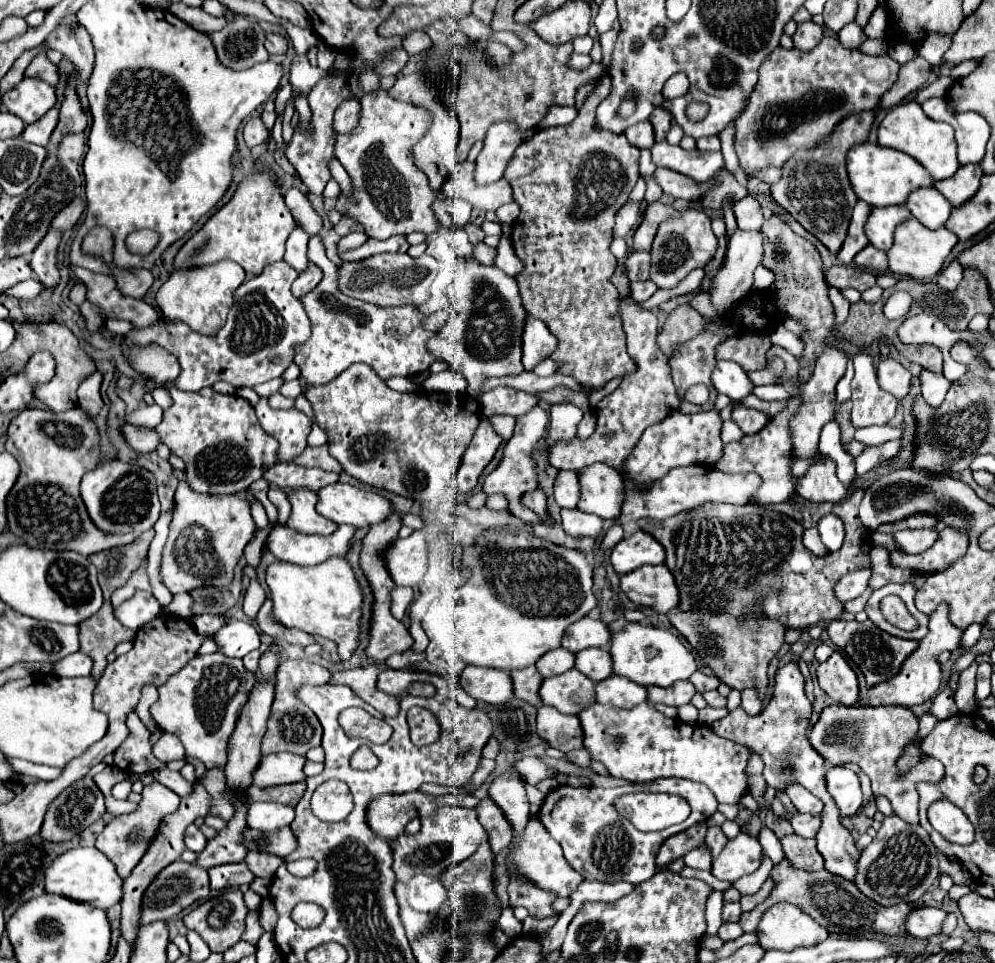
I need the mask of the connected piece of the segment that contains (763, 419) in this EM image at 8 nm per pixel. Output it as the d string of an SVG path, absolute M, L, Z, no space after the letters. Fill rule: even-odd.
M735 403L735 409L733 409L733 421L743 429L743 433L747 435L753 435L757 431L761 431L767 423L769 423L769 415L761 413L761 411L755 411L755 409L747 409L743 407L741 403Z

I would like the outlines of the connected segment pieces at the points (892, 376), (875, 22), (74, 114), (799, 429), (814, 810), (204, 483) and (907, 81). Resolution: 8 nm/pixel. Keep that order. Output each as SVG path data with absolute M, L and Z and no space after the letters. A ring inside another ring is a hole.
M881 359L877 365L877 383L901 401L909 393L911 373L895 359Z
M881 5L873 17L869 19L867 27L865 27L865 33L873 39L873 37L879 37L879 39L885 39L887 37L887 9Z
M75 77L69 79L69 85L65 89L65 101L61 105L61 113L59 113L59 123L51 135L51 143L57 147L61 143L61 139L69 133L81 133L85 131L89 125L89 117L87 113L81 109L81 103L75 95Z
M825 347L817 359L815 359L815 367L811 373L811 379L807 381L807 385L803 387L803 405L797 411L797 415L791 421L791 439L793 439L793 455L797 459L805 459L815 455L817 451L817 443L819 443L819 433L823 429L823 425L827 421L831 421L835 417L835 385L837 381L845 375L845 367L847 367L847 359L845 353L839 347Z
M789 785L787 787L787 795L793 801L793 805L801 811L801 813L811 813L811 815L819 815L823 811L823 803L821 799L817 799L813 793L809 793L805 787L801 785Z
M159 345L129 347L131 367L151 375L171 393L173 405L163 411L163 421L155 427L161 441L185 461L187 485L197 493L229 495L245 491L253 481L261 479L265 469L278 462L278 441L269 437L255 415L255 409L239 395L221 395L211 387L201 391L181 391L173 385L179 377L179 363L174 355Z
M919 55L913 61L901 65L899 77L893 83L893 89L889 89L889 93L881 95L877 109L891 109L891 107L899 105L909 93L921 89L925 85L925 81L929 79L929 69L931 69L931 65Z

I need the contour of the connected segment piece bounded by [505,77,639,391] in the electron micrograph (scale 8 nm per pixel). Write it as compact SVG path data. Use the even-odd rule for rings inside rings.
M603 77L573 123L567 127L545 127L537 131L515 151L505 171L505 179L511 181L513 187L513 199L521 205L521 215L513 223L511 241L517 257L525 263L525 271L515 277L523 297L523 307L529 315L541 319L559 339L559 345L551 355L551 359L565 363L559 373L573 375L581 385L593 391L635 369L625 349L625 333L617 303L619 293L611 283L617 259L609 247L613 241L615 213L625 205L639 179L639 149L629 145L623 133L617 135L613 131L597 129L595 107L609 95L609 89L611 81L609 77Z

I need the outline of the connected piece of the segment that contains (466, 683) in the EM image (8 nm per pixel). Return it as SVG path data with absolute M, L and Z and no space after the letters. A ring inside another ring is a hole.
M467 665L461 675L461 685L477 701L491 705L507 703L513 697L513 681L507 671Z

